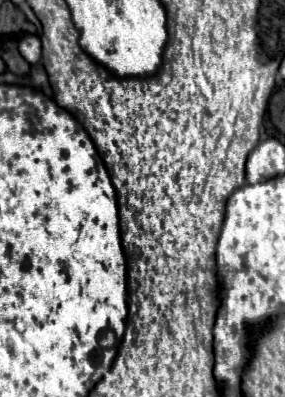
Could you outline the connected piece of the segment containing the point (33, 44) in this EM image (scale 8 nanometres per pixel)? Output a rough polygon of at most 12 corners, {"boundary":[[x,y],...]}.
{"boundary":[[36,34],[18,39],[18,50],[26,62],[36,64],[42,44]]}

